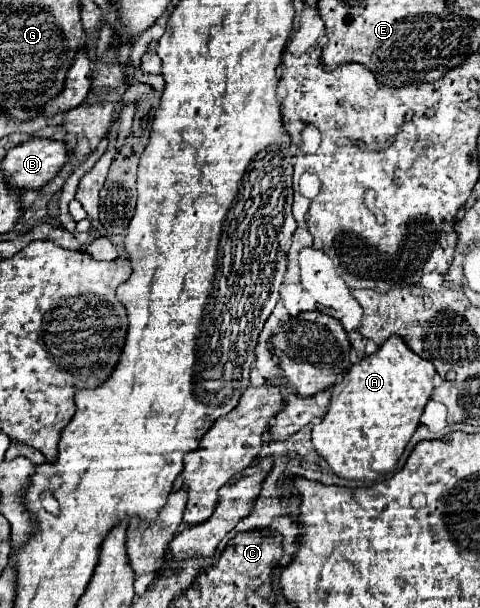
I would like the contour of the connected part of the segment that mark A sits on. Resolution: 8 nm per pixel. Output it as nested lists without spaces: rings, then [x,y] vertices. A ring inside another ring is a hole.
[[[389,337],[375,355],[369,355],[355,363],[341,383],[333,385],[331,405],[319,425],[313,427],[315,451],[331,465],[335,475],[343,479],[367,479],[375,481],[387,473],[393,473],[399,457],[403,455],[413,431],[419,427],[419,417],[431,399],[435,367],[431,361],[415,355],[401,337]]]

